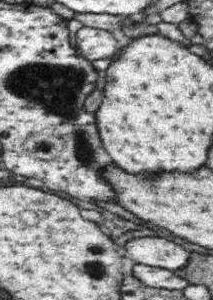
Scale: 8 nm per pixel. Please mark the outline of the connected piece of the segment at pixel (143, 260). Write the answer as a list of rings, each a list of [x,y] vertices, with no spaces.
[[[140,237],[125,246],[126,257],[142,264],[175,272],[190,261],[191,253],[162,237]]]

